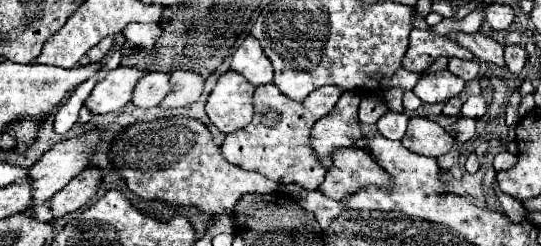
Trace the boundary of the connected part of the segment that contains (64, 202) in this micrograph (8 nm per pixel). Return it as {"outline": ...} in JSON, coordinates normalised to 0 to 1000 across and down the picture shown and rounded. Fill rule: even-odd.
{"outline":[[[153,687],[142,720],[135,720],[135,736],[120,752],[120,768],[94,801],[98,882],[105,890],[157,841],[161,817],[179,785],[183,752],[187,752],[183,687]]]}

